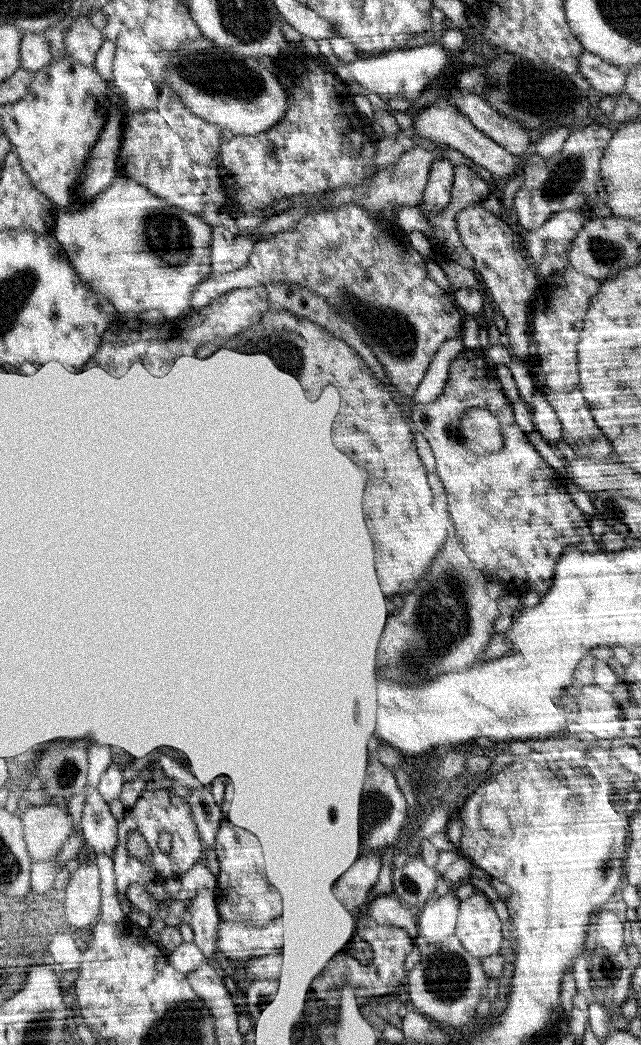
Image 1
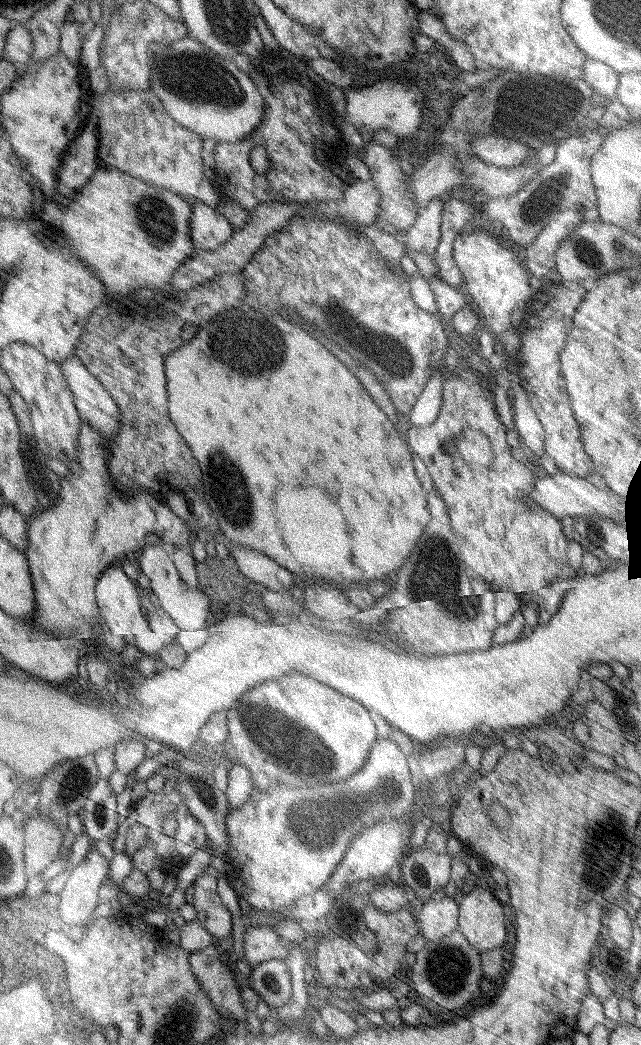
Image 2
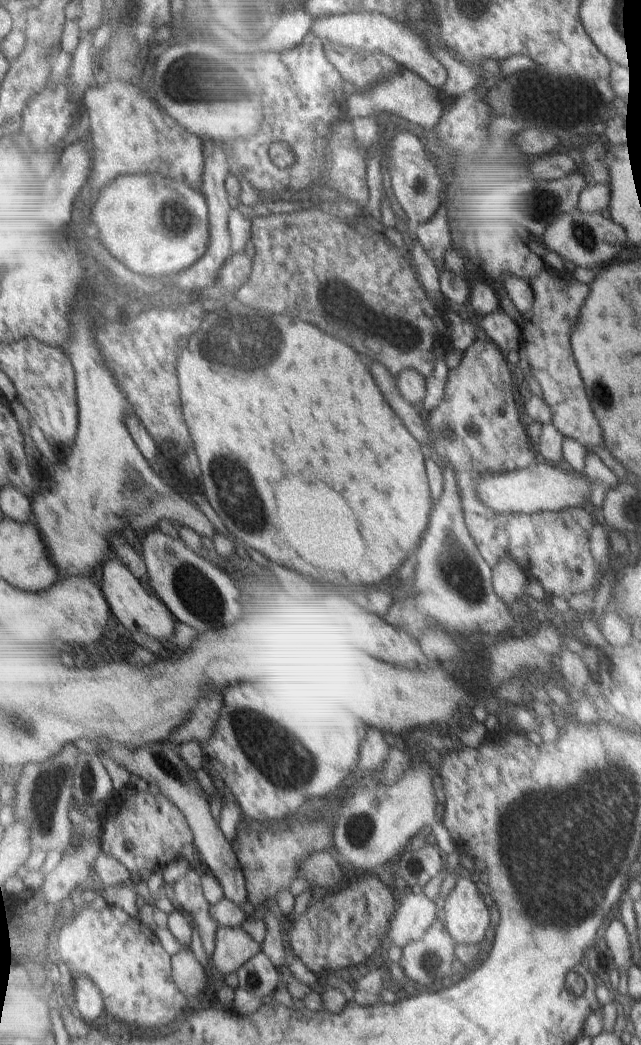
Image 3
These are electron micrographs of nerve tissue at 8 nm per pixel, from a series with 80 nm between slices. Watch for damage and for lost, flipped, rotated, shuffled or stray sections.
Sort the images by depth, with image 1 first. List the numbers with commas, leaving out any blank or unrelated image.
1, 2, 3

